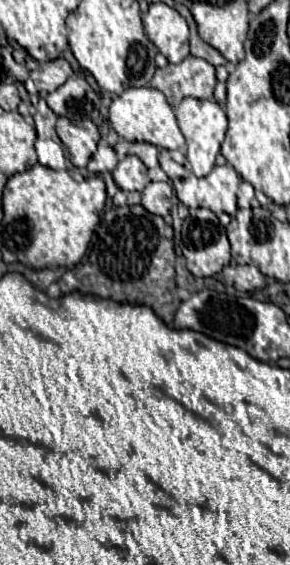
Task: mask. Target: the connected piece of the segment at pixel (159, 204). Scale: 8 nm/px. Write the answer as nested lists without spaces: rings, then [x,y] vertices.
[[[150,182],[142,190],[142,206],[158,216],[168,216],[170,214],[170,186],[166,182]]]

